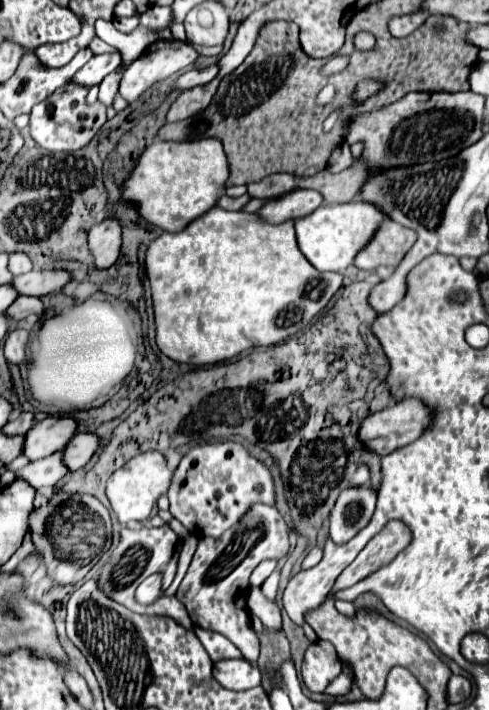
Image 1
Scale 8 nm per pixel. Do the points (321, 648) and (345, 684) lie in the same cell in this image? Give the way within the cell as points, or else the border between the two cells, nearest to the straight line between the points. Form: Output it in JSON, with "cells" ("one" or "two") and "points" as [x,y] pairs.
{"cells":"two","points":[[324,693],[325,689],[327,689],[327,687],[335,679],[337,679],[337,677],[340,677],[342,673]]}

